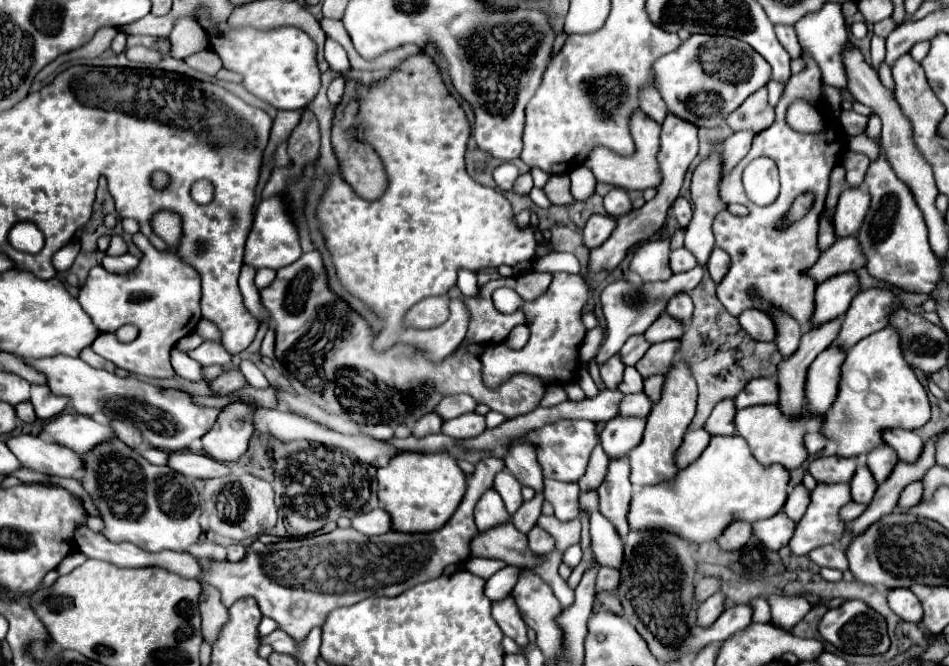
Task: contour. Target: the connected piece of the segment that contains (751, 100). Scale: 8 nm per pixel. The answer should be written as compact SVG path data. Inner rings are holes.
M767 88L751 94L731 116L727 116L727 124L731 130L753 130L761 132L769 128L775 120L775 108L767 100Z

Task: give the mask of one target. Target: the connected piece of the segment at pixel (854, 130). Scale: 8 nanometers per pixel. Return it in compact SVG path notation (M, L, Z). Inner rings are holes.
M843 110L841 116L839 116L839 122L841 122L843 130L849 136L857 136L857 134L863 134L865 132L869 118L867 116L861 116L861 114L853 112L853 110Z

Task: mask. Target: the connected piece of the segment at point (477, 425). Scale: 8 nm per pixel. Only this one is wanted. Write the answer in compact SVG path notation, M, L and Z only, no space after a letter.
M475 412L471 414L463 414L459 418L453 418L453 420L447 420L443 424L443 432L451 438L457 438L457 440L469 440L469 438L475 438L479 436L479 432L485 430L485 416L479 416Z

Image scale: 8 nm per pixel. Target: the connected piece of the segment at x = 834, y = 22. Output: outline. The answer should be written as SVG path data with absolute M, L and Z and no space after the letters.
M827 2L819 12L803 16L795 24L795 32L799 36L803 50L809 52L817 60L819 68L823 70L823 82L837 88L837 90L847 90L847 74L845 74L845 66L843 66L843 52L849 44L849 34L847 34L845 18L841 14L841 6L835 4L835 2Z

